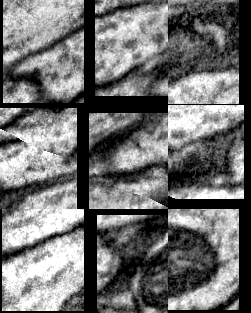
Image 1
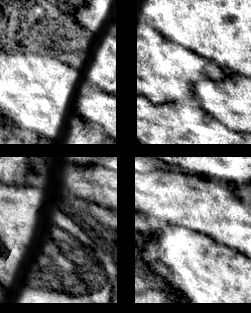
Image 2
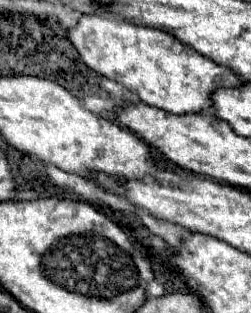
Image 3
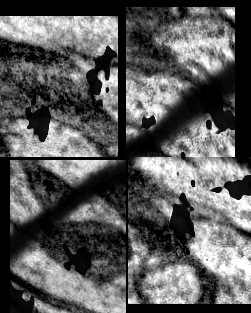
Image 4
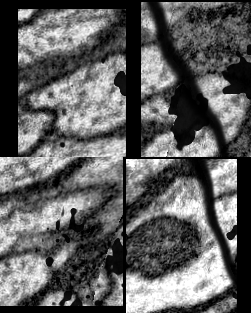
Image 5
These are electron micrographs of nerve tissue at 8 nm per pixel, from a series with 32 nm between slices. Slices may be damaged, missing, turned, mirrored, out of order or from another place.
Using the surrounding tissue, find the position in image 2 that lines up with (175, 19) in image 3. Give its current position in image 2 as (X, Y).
(157, 11)

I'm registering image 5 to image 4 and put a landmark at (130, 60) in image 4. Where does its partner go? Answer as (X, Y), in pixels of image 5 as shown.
(148, 32)

